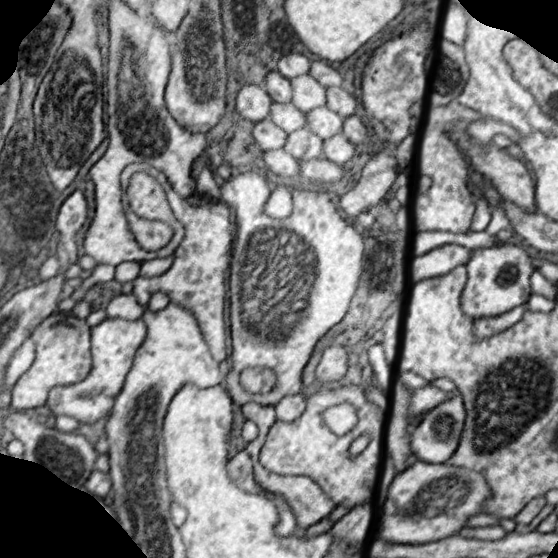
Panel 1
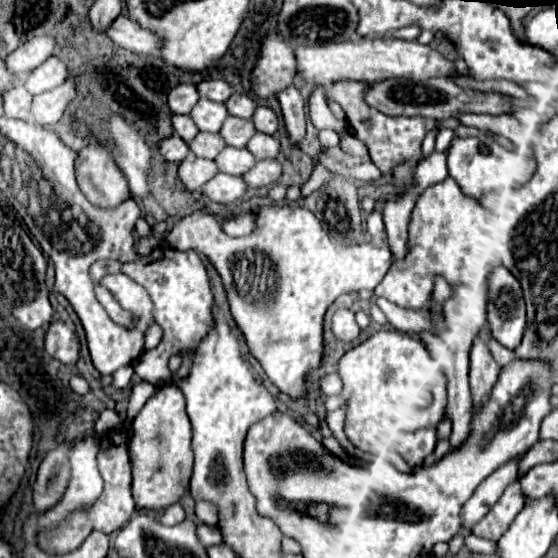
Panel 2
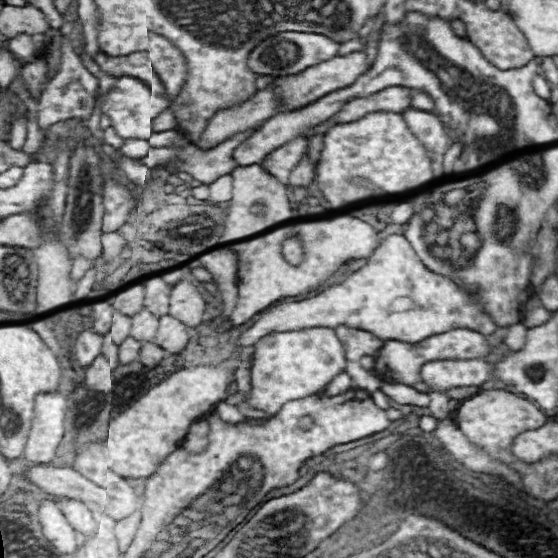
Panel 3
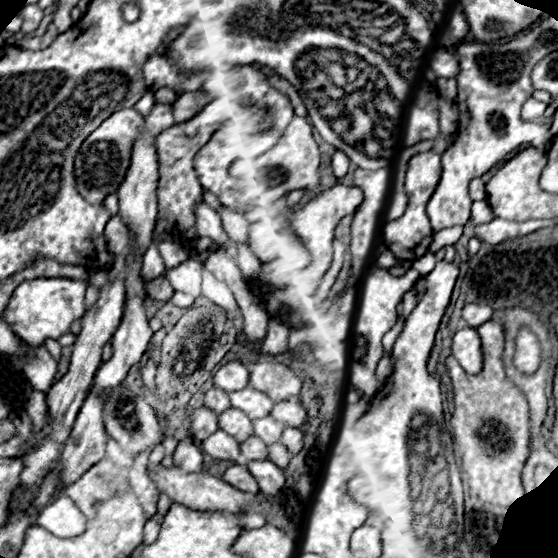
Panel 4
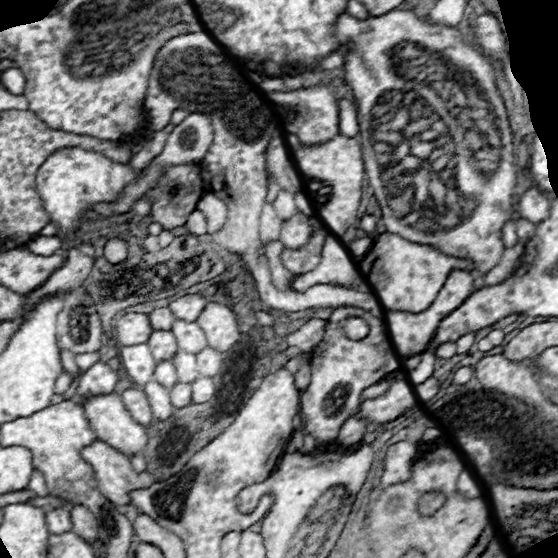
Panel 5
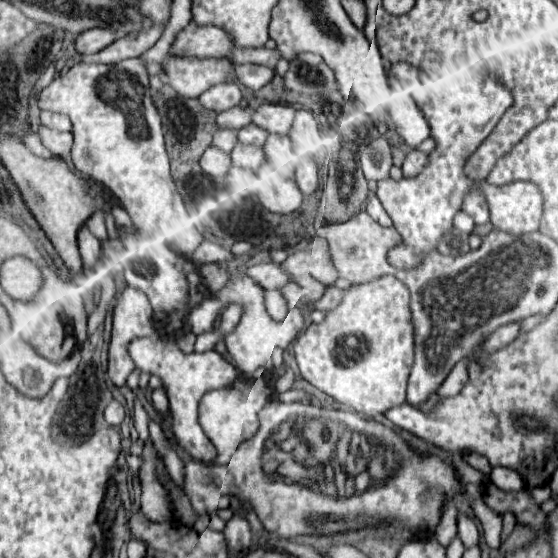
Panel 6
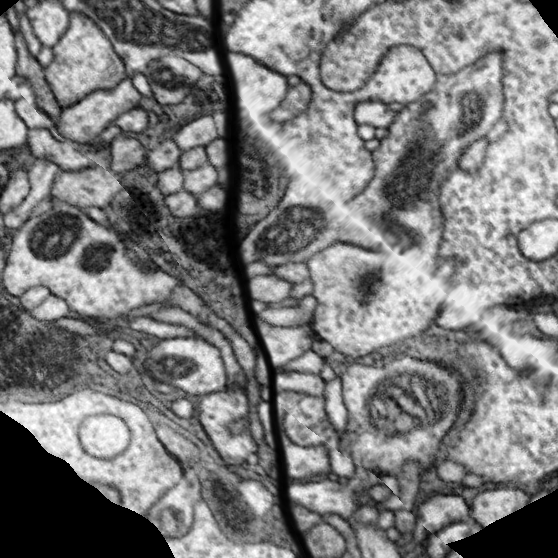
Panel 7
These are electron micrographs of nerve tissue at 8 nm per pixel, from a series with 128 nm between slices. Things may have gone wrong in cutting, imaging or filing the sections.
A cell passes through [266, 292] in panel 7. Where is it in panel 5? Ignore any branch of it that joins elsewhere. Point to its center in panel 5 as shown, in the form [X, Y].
[295, 230]

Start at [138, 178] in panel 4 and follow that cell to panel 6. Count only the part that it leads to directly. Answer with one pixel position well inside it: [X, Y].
[454, 243]

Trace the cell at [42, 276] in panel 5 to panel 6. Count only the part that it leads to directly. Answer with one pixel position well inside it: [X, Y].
[463, 109]

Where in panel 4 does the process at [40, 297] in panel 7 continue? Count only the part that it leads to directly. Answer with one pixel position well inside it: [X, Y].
[365, 538]

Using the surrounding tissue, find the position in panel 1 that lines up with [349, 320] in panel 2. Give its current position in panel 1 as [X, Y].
[335, 349]

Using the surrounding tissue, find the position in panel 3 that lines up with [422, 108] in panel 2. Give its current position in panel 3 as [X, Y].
[94, 167]

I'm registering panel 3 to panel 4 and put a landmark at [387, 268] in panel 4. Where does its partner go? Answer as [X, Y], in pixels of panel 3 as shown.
[353, 363]

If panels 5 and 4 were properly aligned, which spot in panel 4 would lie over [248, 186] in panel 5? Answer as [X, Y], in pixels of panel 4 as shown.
[208, 236]

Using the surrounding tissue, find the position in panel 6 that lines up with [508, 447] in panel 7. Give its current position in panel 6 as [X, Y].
[368, 555]

